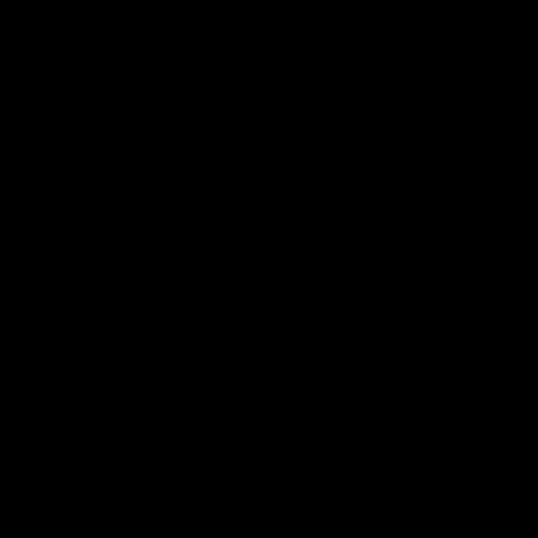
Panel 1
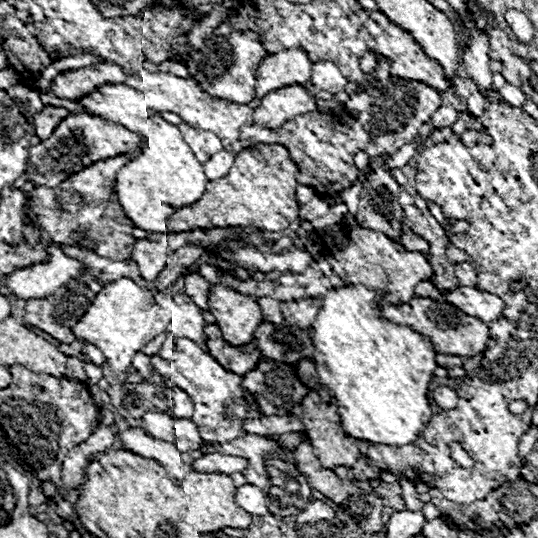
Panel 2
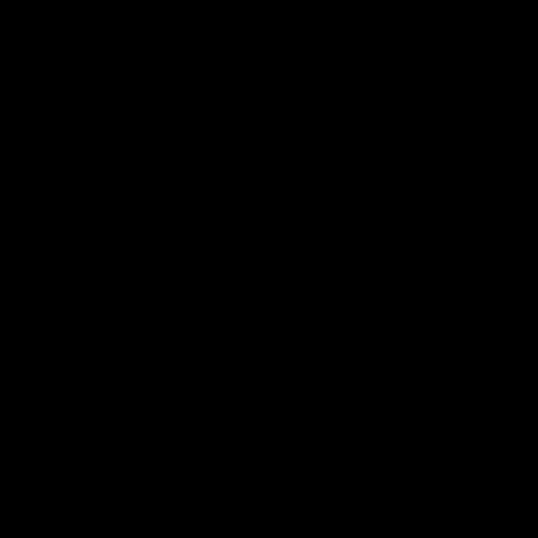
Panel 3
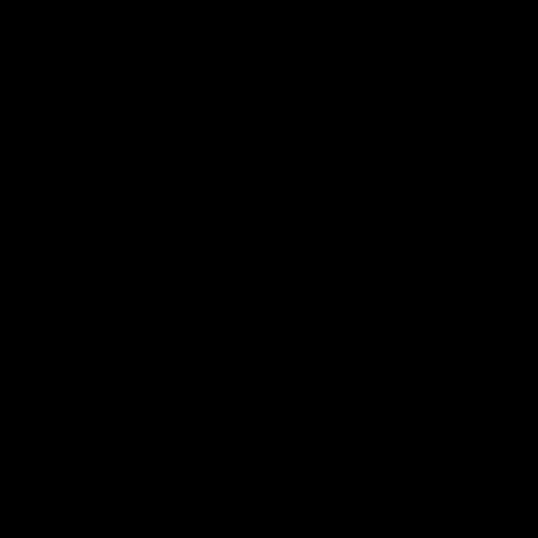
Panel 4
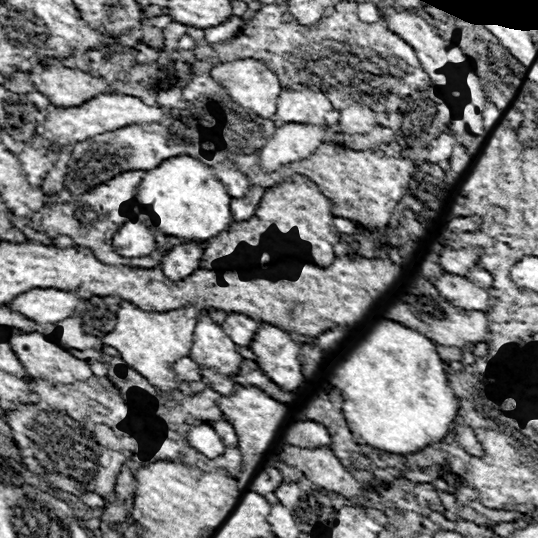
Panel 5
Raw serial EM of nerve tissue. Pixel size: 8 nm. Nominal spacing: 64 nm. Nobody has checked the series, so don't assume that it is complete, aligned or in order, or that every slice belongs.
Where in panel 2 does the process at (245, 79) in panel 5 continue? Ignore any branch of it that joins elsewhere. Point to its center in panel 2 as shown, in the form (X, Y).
(230, 62)

